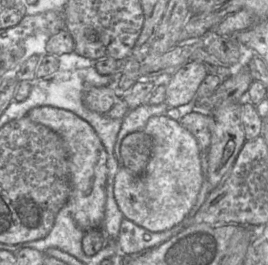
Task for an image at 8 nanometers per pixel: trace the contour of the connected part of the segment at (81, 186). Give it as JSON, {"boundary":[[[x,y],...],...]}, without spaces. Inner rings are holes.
{"boundary":[[[35,107],[27,117],[34,123],[44,125],[57,133],[68,151],[71,193],[69,206],[77,225],[85,232],[100,229],[106,205],[107,151],[93,127],[71,111],[52,107]]]}

